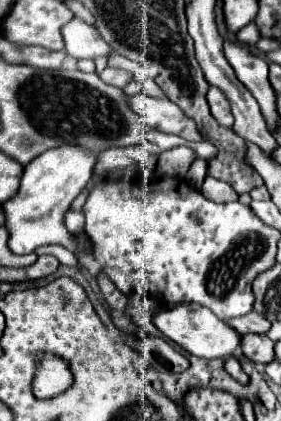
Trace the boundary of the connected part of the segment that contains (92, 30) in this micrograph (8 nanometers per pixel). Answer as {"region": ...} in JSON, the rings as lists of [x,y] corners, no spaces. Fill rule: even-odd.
{"region":[[[78,17],[62,27],[62,35],[66,43],[66,53],[74,59],[96,59],[102,55],[110,55],[110,45],[102,41],[98,29]]]}

